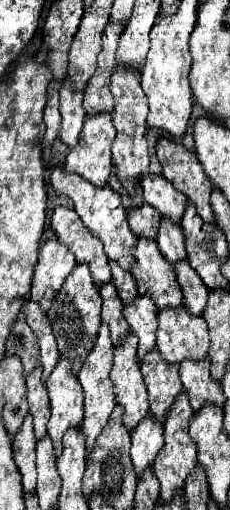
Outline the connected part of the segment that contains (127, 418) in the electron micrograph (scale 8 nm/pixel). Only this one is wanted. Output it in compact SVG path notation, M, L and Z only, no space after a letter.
M128 332L124 340L114 346L112 384L116 402L124 408L124 426L134 428L148 412L148 390L136 358L136 336Z

